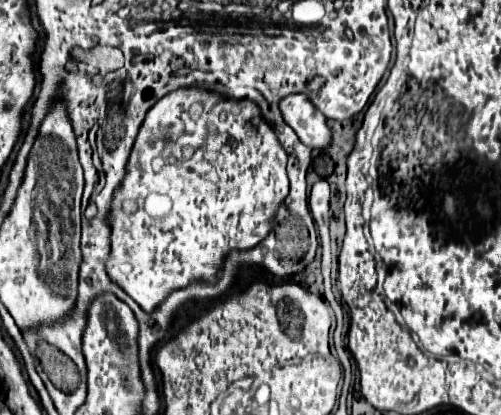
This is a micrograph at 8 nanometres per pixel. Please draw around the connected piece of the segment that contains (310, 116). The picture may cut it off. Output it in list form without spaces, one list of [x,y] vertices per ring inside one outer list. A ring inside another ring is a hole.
[[[290,94],[278,102],[284,122],[298,134],[298,138],[316,150],[330,144],[330,128],[320,110],[312,104],[308,94]]]

